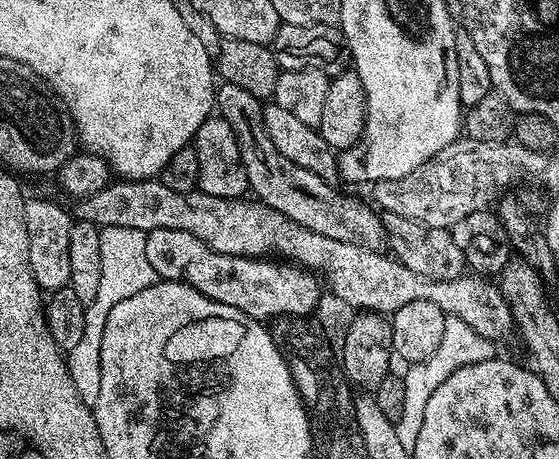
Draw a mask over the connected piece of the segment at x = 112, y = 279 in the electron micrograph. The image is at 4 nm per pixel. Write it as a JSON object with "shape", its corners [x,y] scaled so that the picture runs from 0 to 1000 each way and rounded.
{"shape":[[[182,495],[181,514],[181,619],[174,625],[174,645],[154,667],[150,680],[150,721],[145,730],[143,754],[131,758],[120,773],[120,800],[131,819],[131,837],[138,854],[148,867],[150,880],[168,887],[174,854],[181,854],[181,732],[184,708],[195,688],[195,680],[216,654],[231,654],[231,645],[245,645],[259,627],[275,623],[281,612],[277,586],[259,558],[258,503],[245,497],[202,497]]]}

